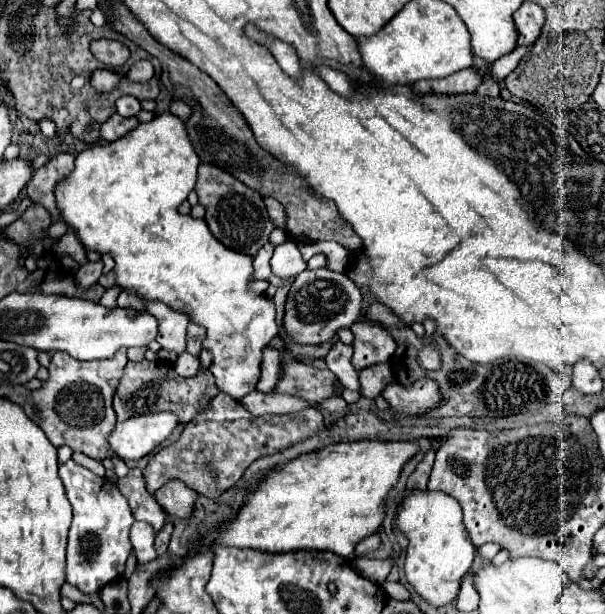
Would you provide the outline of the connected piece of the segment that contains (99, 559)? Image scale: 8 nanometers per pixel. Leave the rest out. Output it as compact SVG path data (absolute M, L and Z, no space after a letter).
M73 460L59 466L59 476L67 500L73 506L73 524L69 528L67 544L67 582L85 594L97 592L125 572L125 562L131 554L129 530L135 518L119 488L107 478L95 476Z

